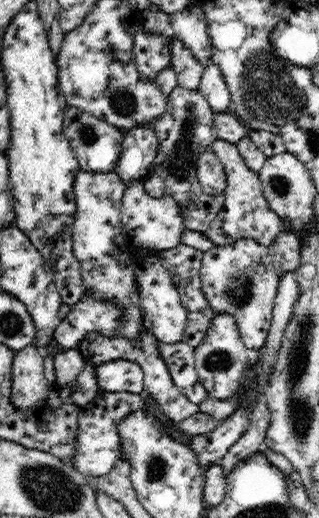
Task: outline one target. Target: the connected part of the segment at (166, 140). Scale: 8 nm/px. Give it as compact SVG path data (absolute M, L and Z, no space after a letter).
M177 85L166 97L166 110L151 125L159 140L159 149L153 160L151 173L157 174L165 184L164 195L173 198L182 208L185 230L206 233L211 227L217 213L221 211L224 194L207 195L201 187L196 174L199 156L211 151L213 141L217 141L214 118L217 113L209 102L194 89L185 89Z

